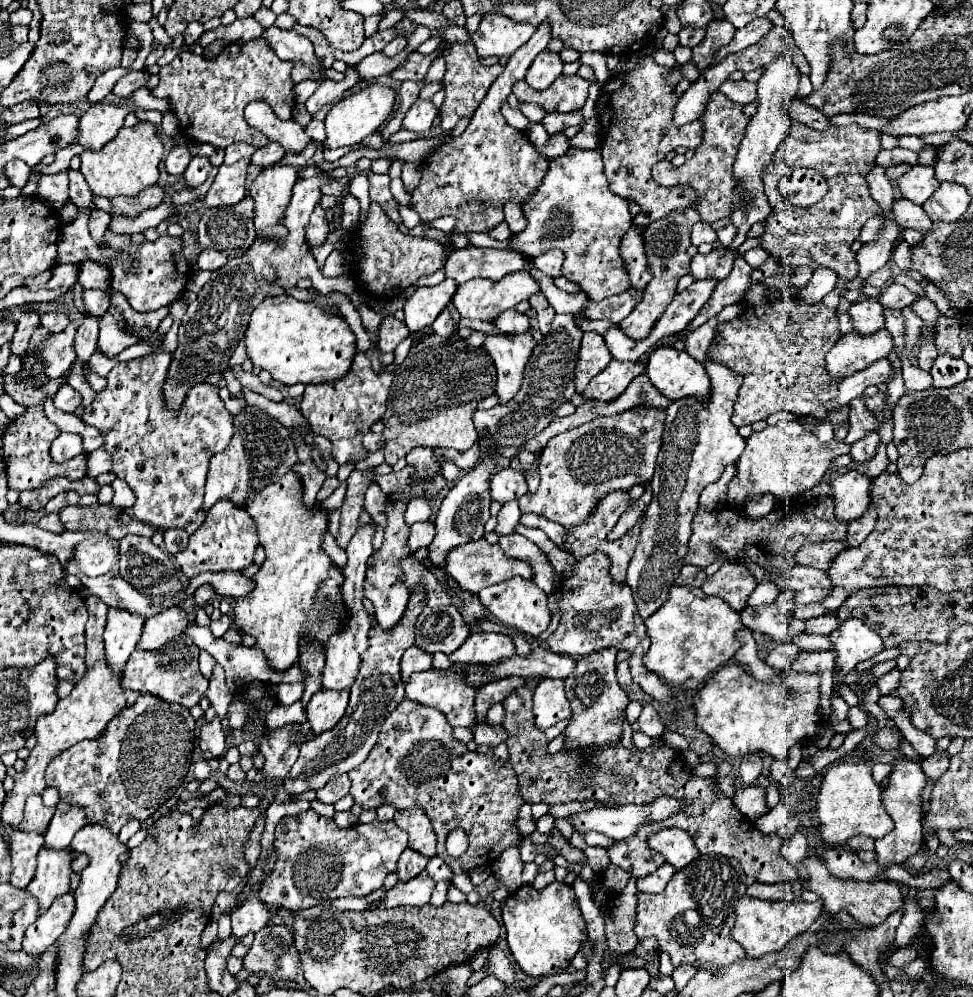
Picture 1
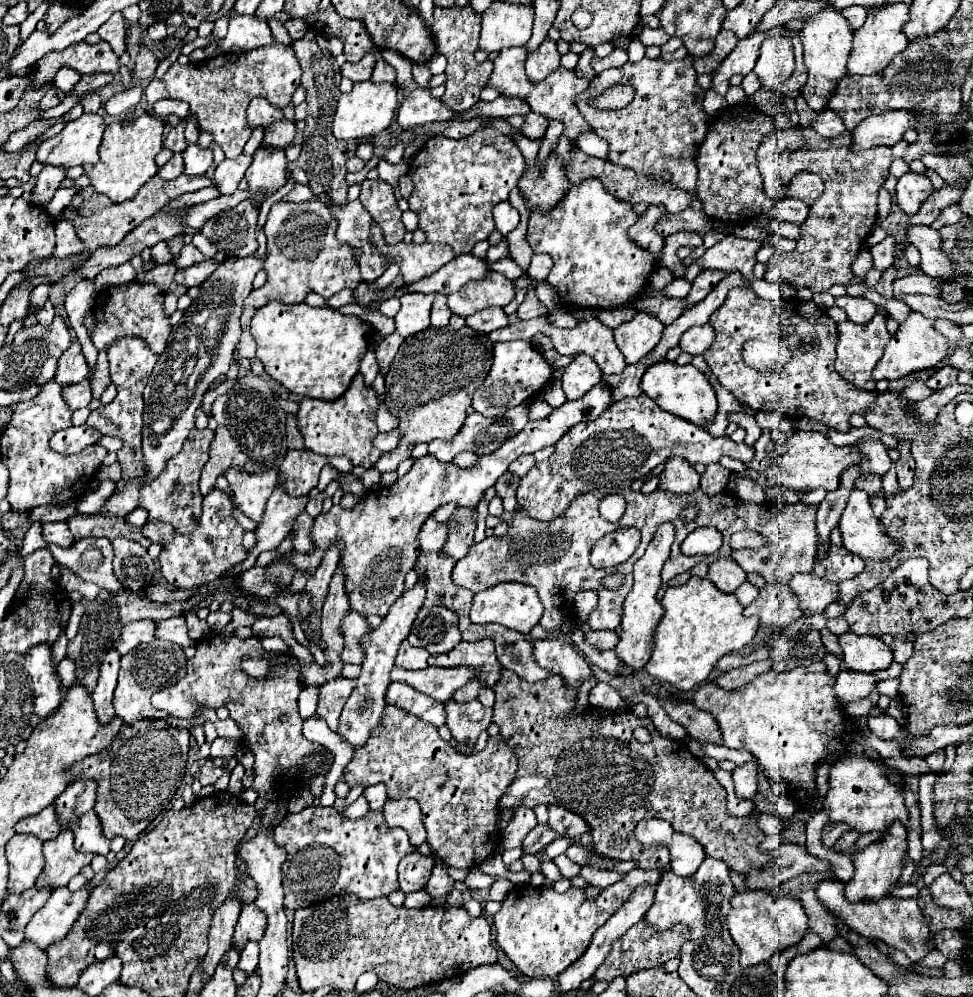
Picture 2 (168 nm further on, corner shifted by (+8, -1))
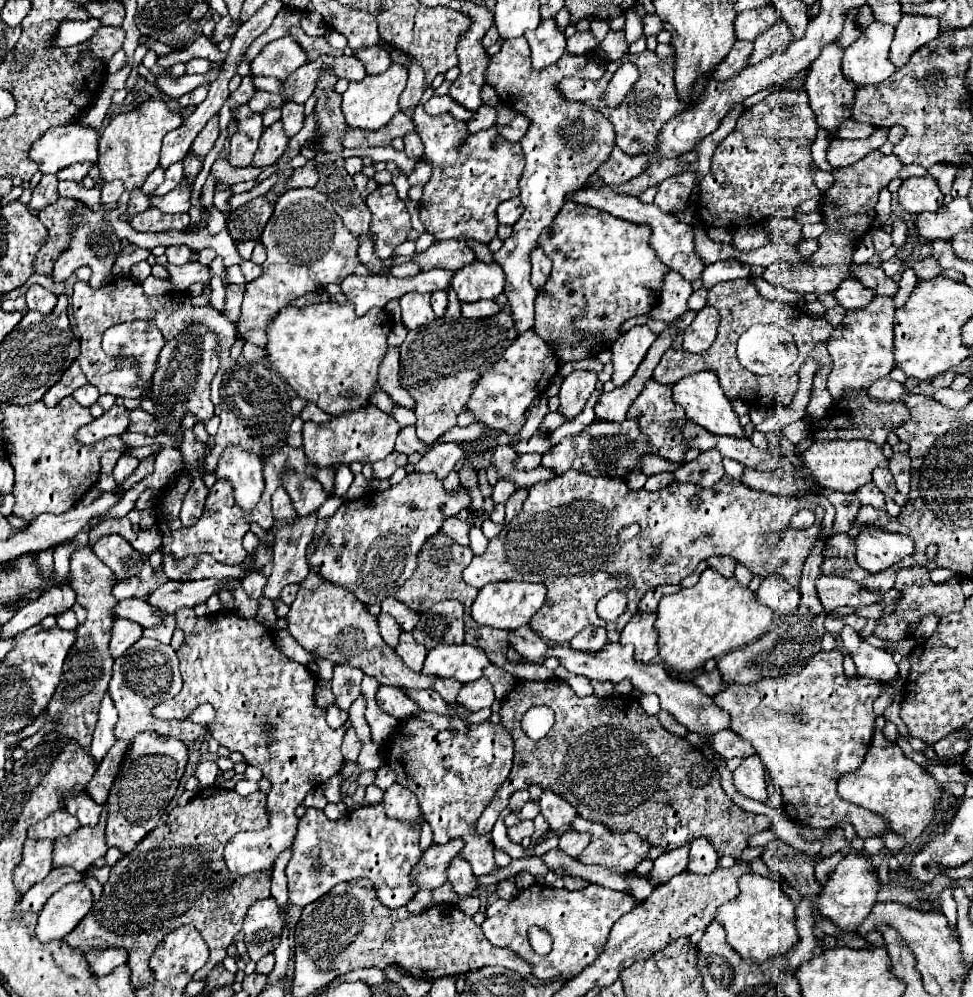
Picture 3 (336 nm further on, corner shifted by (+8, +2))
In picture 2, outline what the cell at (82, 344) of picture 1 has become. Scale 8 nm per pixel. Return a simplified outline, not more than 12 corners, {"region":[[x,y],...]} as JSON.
{"region":[[79,341],[59,359],[55,381],[61,387],[89,377]]}

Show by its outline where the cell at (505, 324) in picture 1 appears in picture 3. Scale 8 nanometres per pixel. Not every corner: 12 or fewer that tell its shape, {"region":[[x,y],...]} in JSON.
{"region":[[493,300],[461,304],[465,318],[489,318],[499,312]]}

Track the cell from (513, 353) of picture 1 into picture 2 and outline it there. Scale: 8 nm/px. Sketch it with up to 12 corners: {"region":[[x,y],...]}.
{"region":[[531,341],[495,343],[473,409],[503,417],[535,397],[553,367]]}

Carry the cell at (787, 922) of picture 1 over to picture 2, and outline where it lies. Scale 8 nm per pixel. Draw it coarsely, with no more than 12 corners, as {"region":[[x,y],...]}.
{"region":[[771,891],[737,893],[727,929],[741,965],[797,945],[807,915]]}

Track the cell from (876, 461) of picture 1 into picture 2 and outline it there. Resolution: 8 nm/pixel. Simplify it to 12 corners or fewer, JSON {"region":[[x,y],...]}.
{"region":[[863,473],[857,489],[863,489],[867,495],[881,493],[881,479],[869,473]]}

